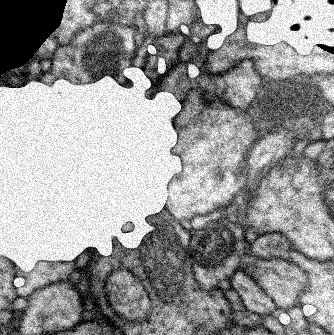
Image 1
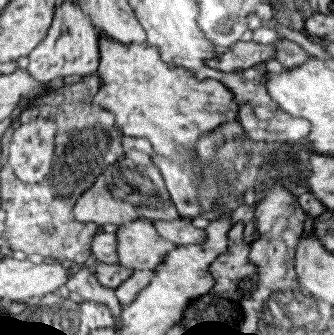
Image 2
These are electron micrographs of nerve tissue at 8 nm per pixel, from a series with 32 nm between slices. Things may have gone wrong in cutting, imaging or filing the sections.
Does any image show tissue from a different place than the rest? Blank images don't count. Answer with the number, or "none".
none

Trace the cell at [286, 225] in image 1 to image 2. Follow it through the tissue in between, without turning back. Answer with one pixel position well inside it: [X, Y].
[236, 275]

